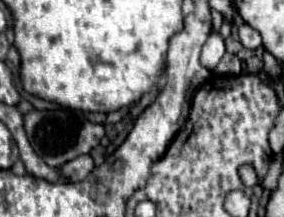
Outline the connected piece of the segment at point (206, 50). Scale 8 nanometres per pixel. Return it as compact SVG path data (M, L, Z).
M212 32L210 38L206 40L204 48L202 48L200 62L202 62L204 68L208 68L212 72L218 66L218 62L222 60L224 54L226 54L226 48L224 48L224 40L222 40L220 32Z

